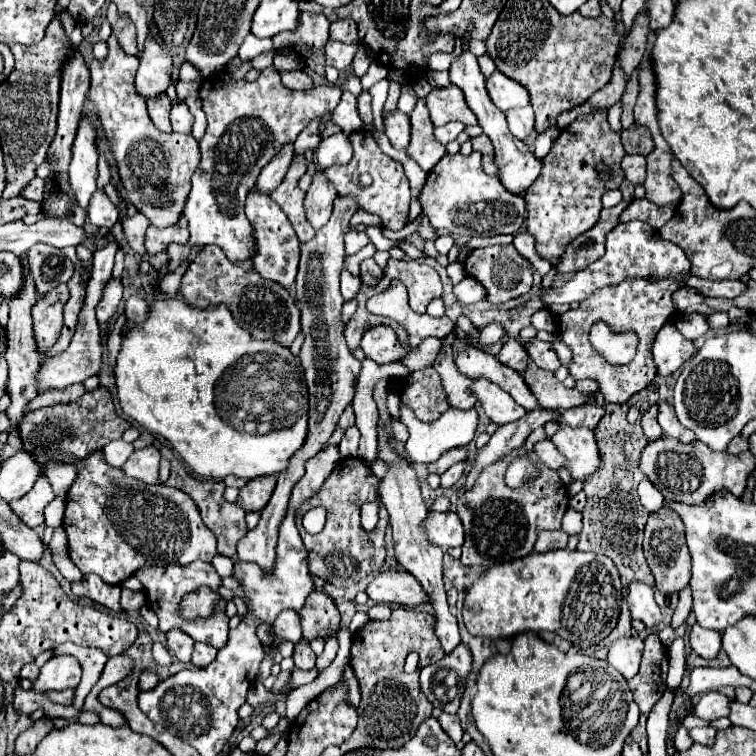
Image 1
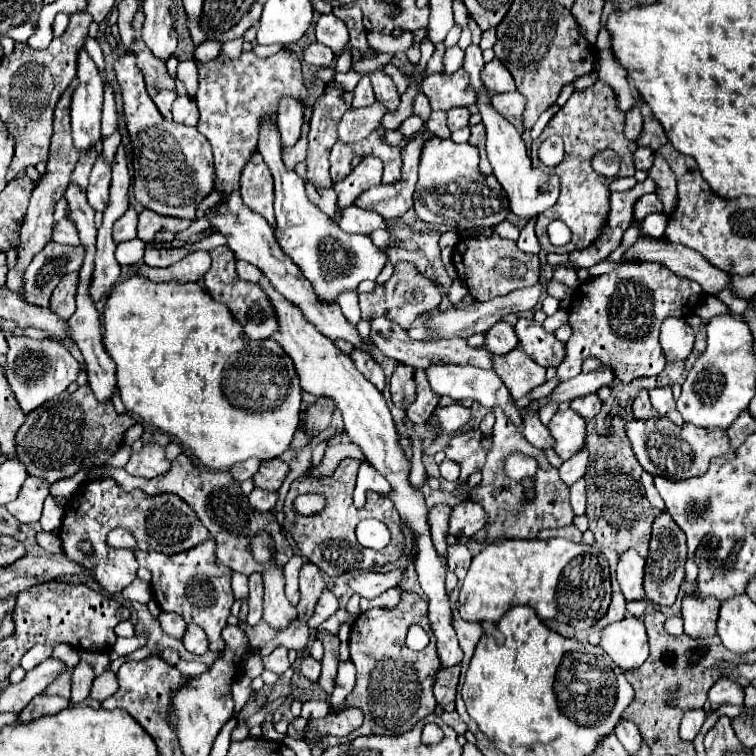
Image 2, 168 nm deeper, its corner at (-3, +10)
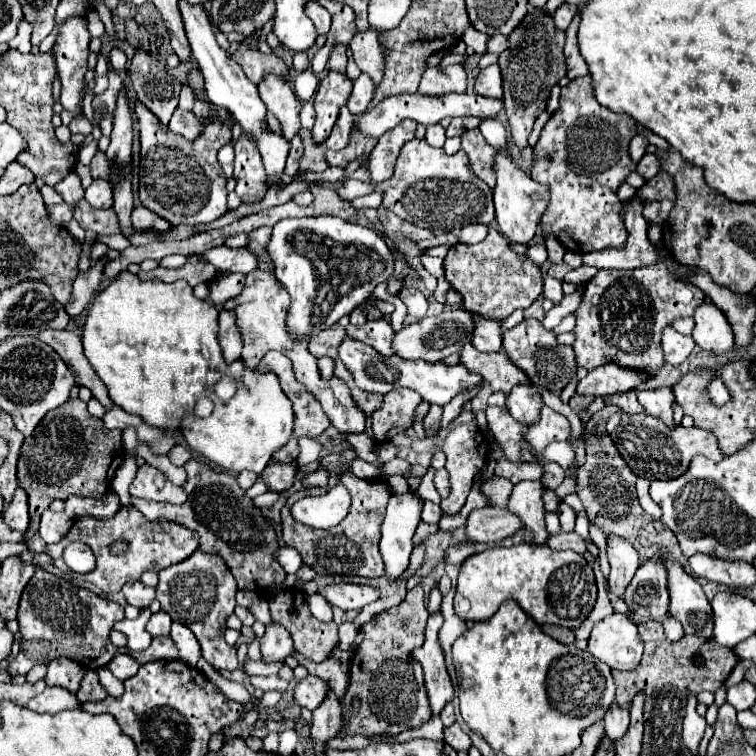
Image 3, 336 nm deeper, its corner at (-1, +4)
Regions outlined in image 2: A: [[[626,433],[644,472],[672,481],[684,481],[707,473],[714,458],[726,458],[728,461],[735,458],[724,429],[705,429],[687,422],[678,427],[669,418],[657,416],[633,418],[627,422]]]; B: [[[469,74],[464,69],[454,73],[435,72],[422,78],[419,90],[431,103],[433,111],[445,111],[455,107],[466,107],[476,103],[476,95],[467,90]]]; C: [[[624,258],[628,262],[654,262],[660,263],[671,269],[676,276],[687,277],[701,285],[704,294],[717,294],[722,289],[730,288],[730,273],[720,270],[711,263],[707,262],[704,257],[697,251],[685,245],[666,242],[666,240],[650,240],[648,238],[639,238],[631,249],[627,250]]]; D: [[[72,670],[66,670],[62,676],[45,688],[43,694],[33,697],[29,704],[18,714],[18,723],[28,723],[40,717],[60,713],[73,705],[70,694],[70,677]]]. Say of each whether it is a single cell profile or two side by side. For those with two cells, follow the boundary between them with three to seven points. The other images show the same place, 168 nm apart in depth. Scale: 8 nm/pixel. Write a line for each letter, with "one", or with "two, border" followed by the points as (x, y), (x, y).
A: one
B: one
C: one
D: two, border (43, 694), (58, 695), (71, 701)

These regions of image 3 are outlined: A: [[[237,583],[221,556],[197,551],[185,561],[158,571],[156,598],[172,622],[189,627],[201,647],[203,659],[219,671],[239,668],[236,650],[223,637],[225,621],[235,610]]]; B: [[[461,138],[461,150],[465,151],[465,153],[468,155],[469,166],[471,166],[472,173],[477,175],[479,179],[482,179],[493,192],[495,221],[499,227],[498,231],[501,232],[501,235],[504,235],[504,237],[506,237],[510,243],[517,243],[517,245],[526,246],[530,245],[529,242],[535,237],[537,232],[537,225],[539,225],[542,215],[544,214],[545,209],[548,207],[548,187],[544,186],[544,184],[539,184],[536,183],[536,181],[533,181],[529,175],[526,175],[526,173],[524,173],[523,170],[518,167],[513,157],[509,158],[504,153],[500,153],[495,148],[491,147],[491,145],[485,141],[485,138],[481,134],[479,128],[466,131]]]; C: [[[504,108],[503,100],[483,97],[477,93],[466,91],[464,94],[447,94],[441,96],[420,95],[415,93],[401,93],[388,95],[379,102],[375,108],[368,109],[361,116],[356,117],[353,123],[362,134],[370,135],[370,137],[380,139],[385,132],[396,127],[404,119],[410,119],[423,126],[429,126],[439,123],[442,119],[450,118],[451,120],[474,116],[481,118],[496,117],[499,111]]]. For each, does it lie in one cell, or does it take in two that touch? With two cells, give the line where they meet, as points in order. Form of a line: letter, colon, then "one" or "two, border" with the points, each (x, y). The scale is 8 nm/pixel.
A: one
B: two, border (498, 152), (493, 163), (495, 174), (493, 190)
C: one

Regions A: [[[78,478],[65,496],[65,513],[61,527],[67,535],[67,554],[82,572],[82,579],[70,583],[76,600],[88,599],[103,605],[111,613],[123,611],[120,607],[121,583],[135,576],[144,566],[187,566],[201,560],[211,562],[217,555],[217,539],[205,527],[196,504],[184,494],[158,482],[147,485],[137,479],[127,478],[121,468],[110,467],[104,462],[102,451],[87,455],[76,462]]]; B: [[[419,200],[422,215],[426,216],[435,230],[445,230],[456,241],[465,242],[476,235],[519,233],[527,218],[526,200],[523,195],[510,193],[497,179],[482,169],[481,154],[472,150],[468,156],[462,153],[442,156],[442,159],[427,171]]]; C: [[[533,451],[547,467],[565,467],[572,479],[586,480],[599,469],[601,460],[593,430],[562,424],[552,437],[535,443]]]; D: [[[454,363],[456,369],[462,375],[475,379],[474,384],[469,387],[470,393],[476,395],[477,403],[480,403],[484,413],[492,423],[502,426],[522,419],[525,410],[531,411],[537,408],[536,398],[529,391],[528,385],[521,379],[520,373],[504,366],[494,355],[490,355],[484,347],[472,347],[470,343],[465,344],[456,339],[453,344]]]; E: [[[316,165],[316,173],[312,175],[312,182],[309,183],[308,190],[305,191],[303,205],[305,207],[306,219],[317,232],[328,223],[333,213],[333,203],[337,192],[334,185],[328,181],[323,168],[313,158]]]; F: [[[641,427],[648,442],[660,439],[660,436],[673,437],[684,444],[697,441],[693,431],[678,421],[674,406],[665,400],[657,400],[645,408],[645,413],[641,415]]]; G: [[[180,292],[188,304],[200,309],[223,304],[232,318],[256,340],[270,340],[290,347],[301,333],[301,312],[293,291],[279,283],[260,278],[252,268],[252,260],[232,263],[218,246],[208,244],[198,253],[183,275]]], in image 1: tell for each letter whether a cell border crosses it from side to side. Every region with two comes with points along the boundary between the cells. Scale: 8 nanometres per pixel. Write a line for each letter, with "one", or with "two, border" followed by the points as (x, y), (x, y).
A: two, border (84, 574), (91, 572), (97, 574), (109, 585), (120, 586)
B: one
C: two, border (550, 438), (549, 440), (564, 458), (564, 466)
D: two, border (475, 380), (483, 377), (493, 382), (505, 390), (524, 410)
E: one
F: two, border (655, 401), (656, 419), (664, 435)
G: one

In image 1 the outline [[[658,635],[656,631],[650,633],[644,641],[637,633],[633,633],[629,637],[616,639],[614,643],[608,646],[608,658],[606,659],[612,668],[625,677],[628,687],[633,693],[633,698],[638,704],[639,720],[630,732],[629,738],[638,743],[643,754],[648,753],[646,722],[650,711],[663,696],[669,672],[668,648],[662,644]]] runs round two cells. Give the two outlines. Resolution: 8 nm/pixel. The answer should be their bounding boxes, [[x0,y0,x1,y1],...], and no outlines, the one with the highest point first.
[[627,632,669,753],[606,633,643,680]]

